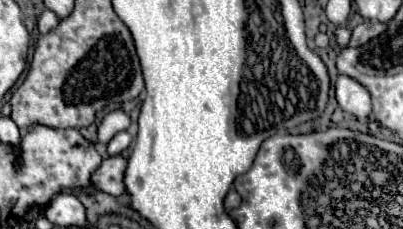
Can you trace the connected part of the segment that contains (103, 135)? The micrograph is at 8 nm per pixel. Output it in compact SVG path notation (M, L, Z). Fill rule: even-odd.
M115 109L101 119L101 125L97 127L97 137L101 143L109 143L113 135L129 129L129 125L131 125L129 115L123 109Z

